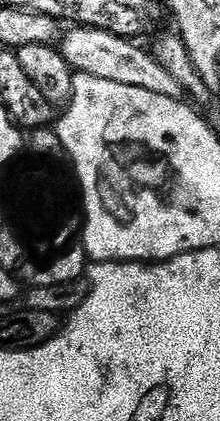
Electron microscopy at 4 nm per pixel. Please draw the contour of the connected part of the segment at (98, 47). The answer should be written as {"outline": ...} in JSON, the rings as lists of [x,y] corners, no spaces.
{"outline":[[[73,27],[63,33],[58,51],[76,72],[90,74],[94,78],[106,78],[110,82],[122,82],[122,86],[138,86],[142,90],[150,90],[150,94],[162,94],[179,101],[185,95],[182,86],[174,82],[174,78],[152,57],[147,47],[139,48],[136,44],[139,43],[122,36],[106,34],[102,30]]]}

